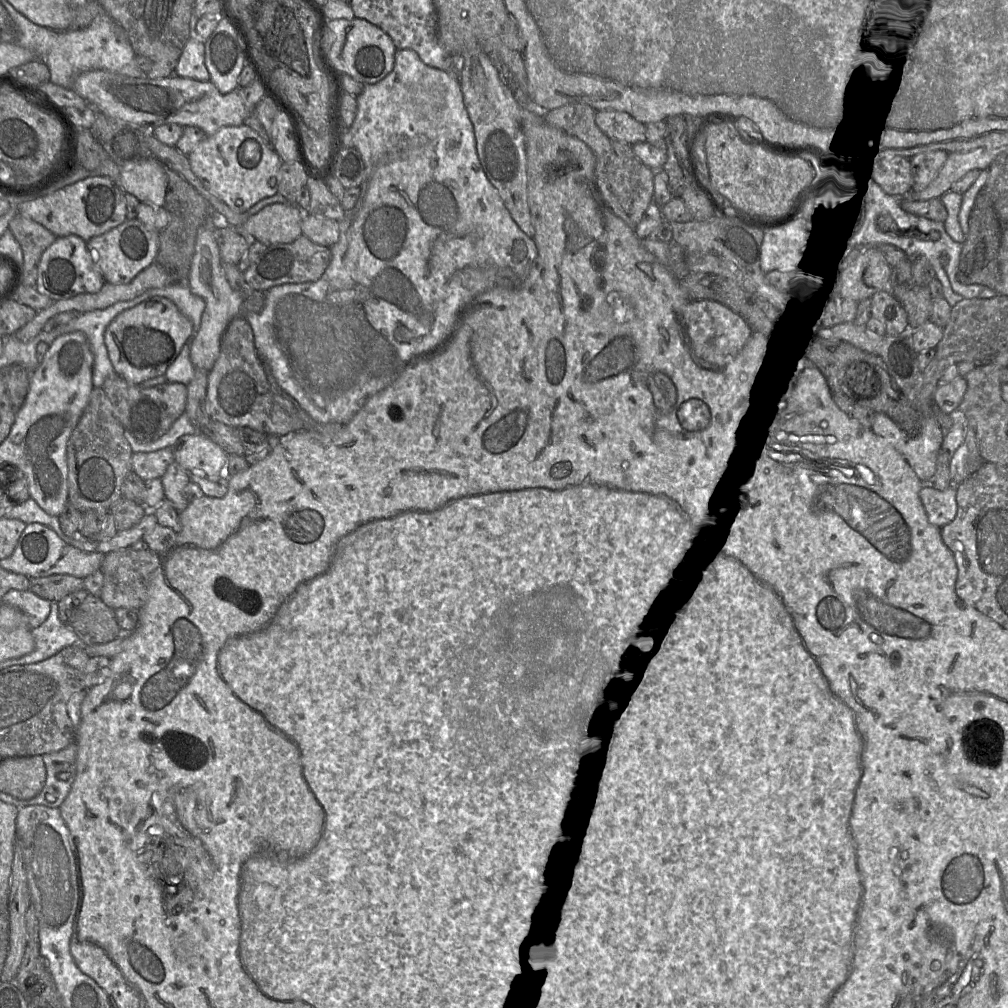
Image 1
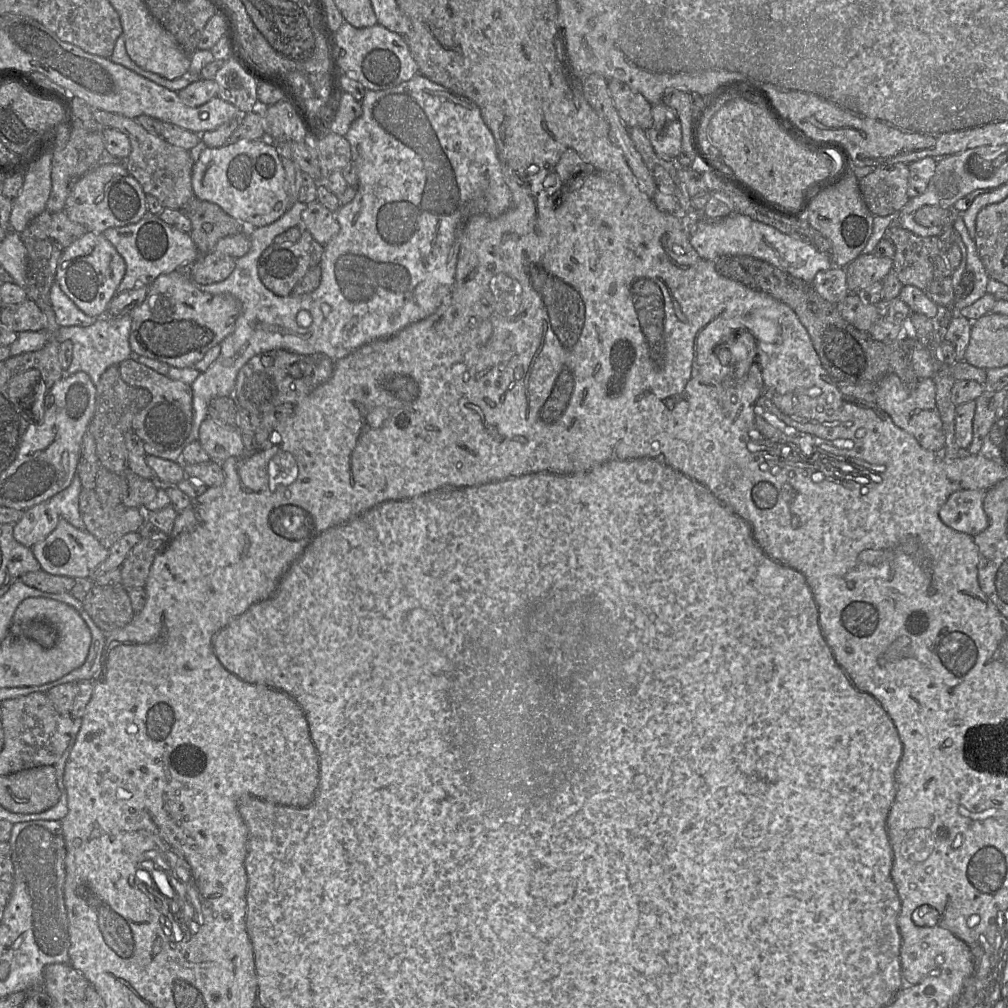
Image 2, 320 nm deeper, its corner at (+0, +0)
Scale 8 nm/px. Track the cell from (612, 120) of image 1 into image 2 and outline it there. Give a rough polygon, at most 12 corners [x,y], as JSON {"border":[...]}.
{"border":[[618,80],[608,89],[628,128],[653,126],[653,105]]}

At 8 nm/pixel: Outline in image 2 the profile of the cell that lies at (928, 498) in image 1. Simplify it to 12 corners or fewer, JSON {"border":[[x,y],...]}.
{"border":[[986,490],[953,492],[939,510],[950,528],[975,536],[989,520]]}

